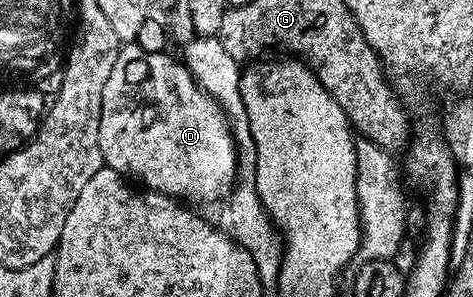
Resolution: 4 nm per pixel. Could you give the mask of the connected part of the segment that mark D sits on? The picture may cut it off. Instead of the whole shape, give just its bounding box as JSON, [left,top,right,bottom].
[98,51,238,205]

